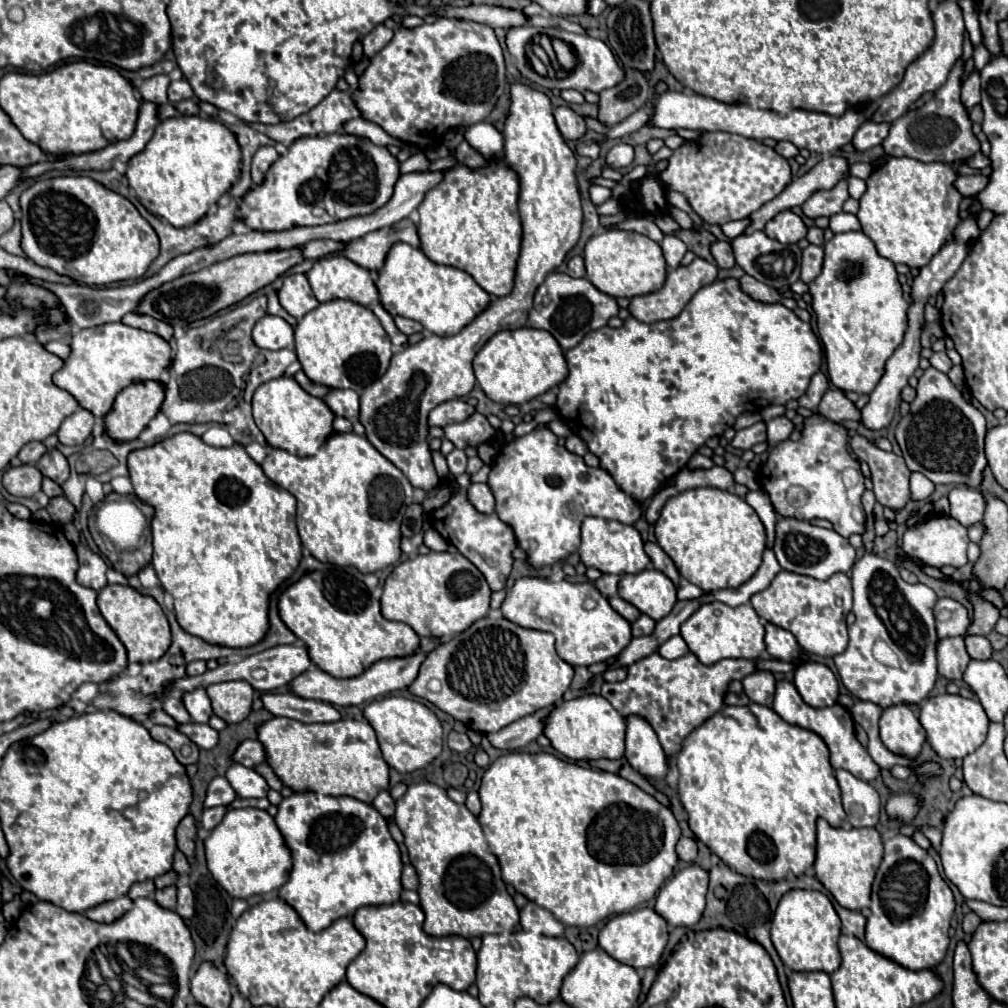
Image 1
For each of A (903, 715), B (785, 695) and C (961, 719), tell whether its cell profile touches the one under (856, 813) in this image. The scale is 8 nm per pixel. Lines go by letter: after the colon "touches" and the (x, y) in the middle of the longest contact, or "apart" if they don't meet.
A: apart
B: touches (852, 774)
C: apart

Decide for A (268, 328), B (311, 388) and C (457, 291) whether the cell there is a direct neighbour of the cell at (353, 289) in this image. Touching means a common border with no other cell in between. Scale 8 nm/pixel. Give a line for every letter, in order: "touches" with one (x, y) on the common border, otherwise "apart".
A: apart
B: apart
C: touches (377, 291)

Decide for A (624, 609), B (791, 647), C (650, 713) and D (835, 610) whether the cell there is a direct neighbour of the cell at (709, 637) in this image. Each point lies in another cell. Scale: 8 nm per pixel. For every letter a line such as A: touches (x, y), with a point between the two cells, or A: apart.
A: apart
B: touches (763, 638)
C: touches (720, 660)
D: touches (756, 612)

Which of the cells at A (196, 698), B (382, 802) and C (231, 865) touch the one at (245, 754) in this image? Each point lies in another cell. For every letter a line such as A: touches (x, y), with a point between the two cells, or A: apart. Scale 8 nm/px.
A: apart
B: apart
C: apart

